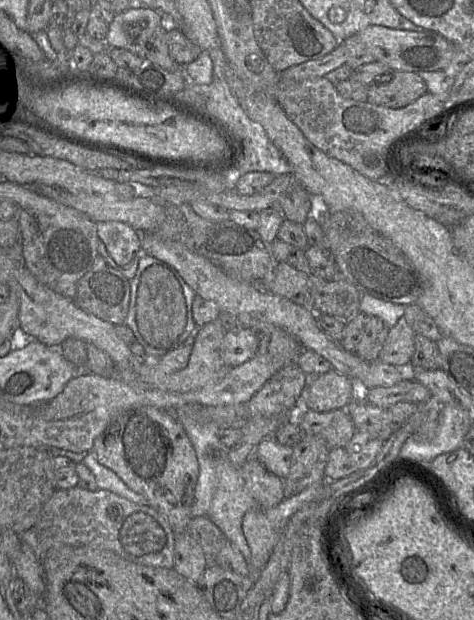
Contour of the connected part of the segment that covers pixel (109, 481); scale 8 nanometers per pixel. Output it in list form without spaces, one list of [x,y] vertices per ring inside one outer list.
[[[94,452],[88,453],[81,463],[94,474],[99,489],[111,491],[137,504],[148,505],[143,495],[131,490],[114,471],[100,464]]]

